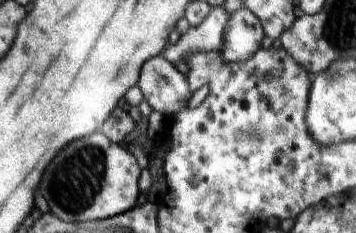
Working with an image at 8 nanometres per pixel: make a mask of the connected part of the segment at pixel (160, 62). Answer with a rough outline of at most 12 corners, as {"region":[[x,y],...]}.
{"region":[[162,56],[136,86],[164,118],[192,98],[188,78]]}

